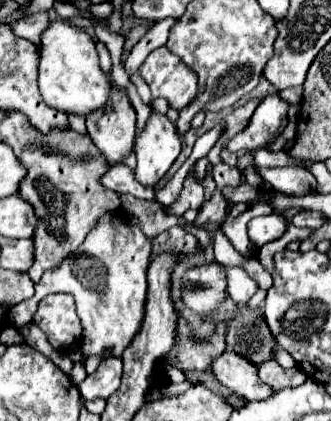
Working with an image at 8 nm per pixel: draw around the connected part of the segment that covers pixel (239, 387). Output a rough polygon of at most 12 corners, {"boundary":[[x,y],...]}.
{"boundary":[[233,350],[211,362],[213,376],[243,400],[265,400],[273,390],[257,366]]}

